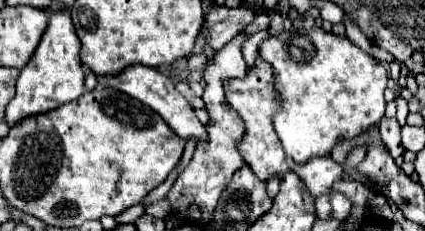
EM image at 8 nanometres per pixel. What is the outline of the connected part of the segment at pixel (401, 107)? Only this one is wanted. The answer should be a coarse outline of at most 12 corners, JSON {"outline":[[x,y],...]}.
{"outline":[[400,96],[394,99],[396,120],[400,126],[406,124],[409,114],[408,102]]}

